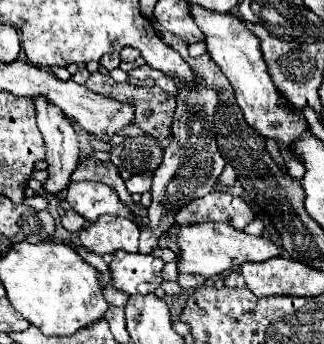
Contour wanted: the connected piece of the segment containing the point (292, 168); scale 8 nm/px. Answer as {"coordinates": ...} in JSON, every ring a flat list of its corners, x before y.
{"coordinates":[[280,150,280,152,282,152,282,158,286,160,288,174,290,174,294,180,298,180,298,182,300,182,300,180,304,178,304,166,302,166,300,162,294,162,294,160,292,160,292,158,290,158,290,156,284,152,284,150]]}

